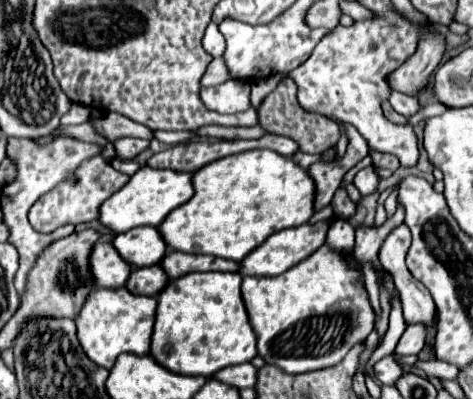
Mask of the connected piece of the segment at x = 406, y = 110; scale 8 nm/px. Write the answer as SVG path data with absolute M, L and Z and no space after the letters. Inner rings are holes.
M392 90L390 94L390 104L398 114L404 114L406 118L410 118L412 114L416 114L420 110L421 105L417 98L408 96L401 92Z

